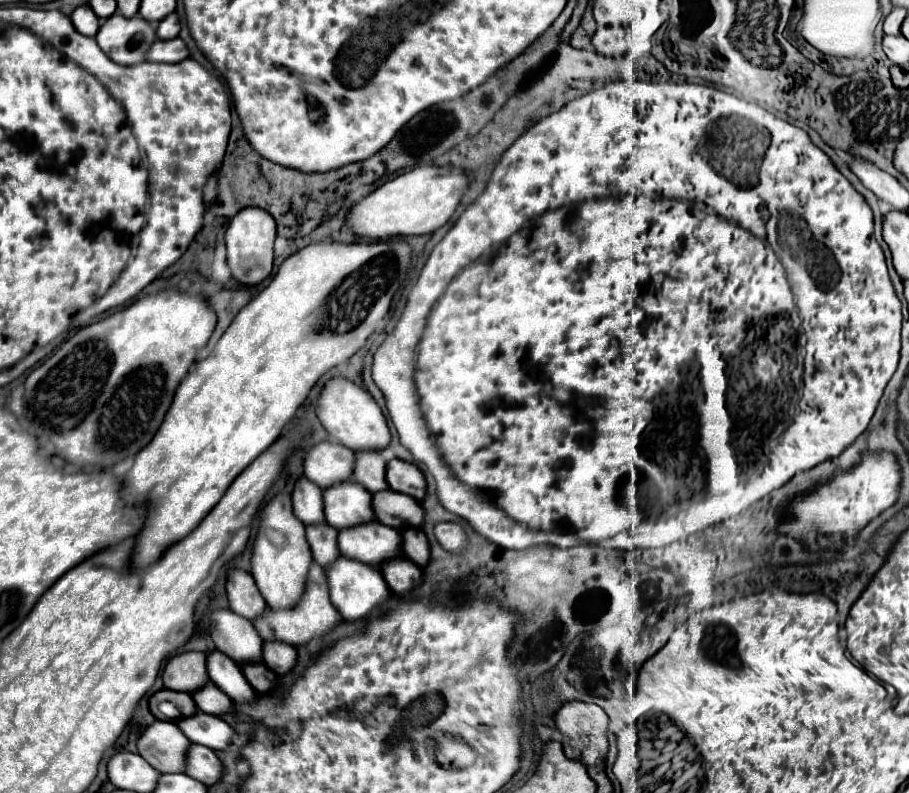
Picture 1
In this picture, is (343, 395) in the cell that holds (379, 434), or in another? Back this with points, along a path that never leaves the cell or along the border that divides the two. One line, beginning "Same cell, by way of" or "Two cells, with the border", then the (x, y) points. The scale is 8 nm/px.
Same cell, by way of (380, 431)

